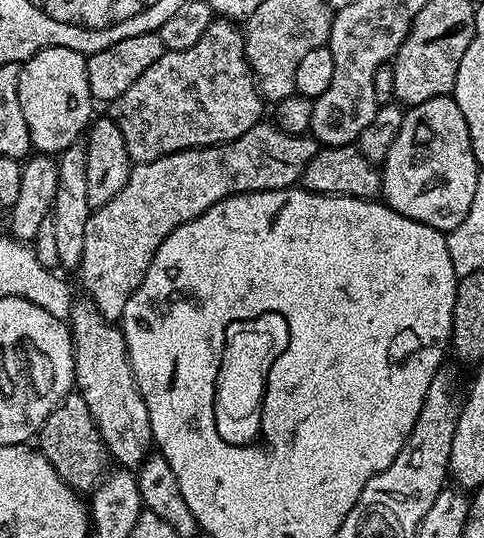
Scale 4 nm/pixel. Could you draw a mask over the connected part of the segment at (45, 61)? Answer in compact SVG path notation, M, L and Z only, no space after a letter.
M44 47L25 59L18 77L18 105L22 105L22 117L26 117L30 141L37 152L59 153L77 142L94 115L85 52Z

